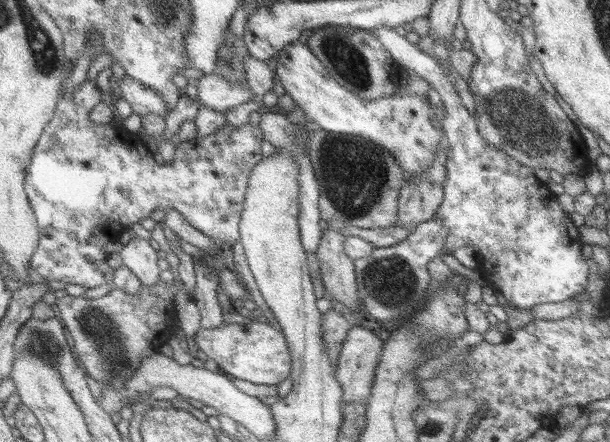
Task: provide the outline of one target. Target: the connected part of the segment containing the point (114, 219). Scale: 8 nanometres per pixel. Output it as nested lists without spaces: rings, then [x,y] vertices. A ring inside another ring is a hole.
[[[84,81],[78,83],[74,89],[70,91],[62,91],[63,95],[57,100],[52,118],[43,127],[40,137],[37,139],[34,148],[32,148],[31,156],[29,157],[28,165],[26,166],[26,174],[23,181],[24,193],[27,197],[30,209],[32,210],[37,228],[38,228],[38,243],[32,256],[30,256],[30,269],[35,271],[40,277],[47,281],[57,281],[64,284],[79,285],[84,287],[84,290],[92,289],[92,287],[99,287],[100,285],[110,284],[113,270],[106,264],[108,255],[104,254],[102,247],[111,241],[117,239],[122,229],[126,229],[132,223],[140,223],[141,219],[149,217],[152,211],[166,209],[174,209],[176,213],[180,213],[186,221],[194,226],[194,229],[200,231],[208,238],[214,240],[218,245],[220,243],[228,243],[233,245],[238,241],[238,222],[240,219],[240,212],[242,212],[242,202],[244,202],[244,194],[246,193],[246,184],[250,170],[260,161],[260,142],[263,140],[261,131],[256,126],[251,126],[249,122],[241,124],[240,126],[231,126],[229,123],[224,123],[218,130],[199,139],[179,141],[177,143],[176,151],[172,160],[168,163],[157,164],[152,159],[152,148],[147,145],[147,140],[140,135],[132,135],[120,126],[110,126],[109,124],[95,124],[90,122],[88,113],[101,102],[100,92],[94,83]]]

